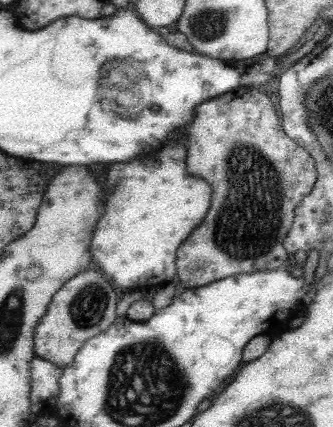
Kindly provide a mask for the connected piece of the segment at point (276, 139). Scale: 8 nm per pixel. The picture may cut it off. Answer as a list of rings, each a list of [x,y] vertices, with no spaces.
[[[244,85],[232,90],[232,92],[224,93],[222,96],[215,97],[215,99],[208,99],[203,101],[197,107],[197,112],[193,120],[188,125],[188,148],[186,157],[187,173],[190,173],[192,177],[200,177],[204,181],[208,181],[208,185],[212,185],[212,209],[208,209],[202,225],[198,229],[192,231],[192,237],[188,237],[188,241],[184,241],[184,245],[180,245],[180,249],[176,249],[176,269],[180,273],[178,279],[184,287],[200,287],[200,285],[206,285],[206,283],[212,283],[212,281],[218,281],[224,279],[224,277],[230,277],[230,275],[240,275],[240,273],[252,273],[252,271],[272,271],[278,269],[284,261],[286,261],[286,250],[282,247],[282,241],[286,237],[287,232],[291,229],[293,220],[295,219],[294,207],[299,207],[300,202],[304,199],[305,195],[308,195],[312,188],[315,187],[315,181],[317,180],[317,169],[315,168],[315,160],[299,145],[296,145],[289,137],[286,137],[285,133],[280,131],[278,125],[278,117],[276,117],[276,111],[272,107],[272,103],[268,101],[266,95],[254,91],[252,87],[252,127],[248,129],[248,107],[250,107],[250,101],[248,101],[248,88]]]

